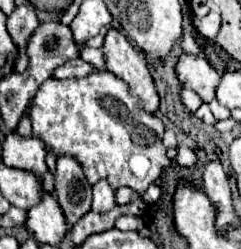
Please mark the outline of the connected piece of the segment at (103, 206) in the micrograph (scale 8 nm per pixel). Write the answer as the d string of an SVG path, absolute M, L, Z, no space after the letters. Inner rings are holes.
M99 180L93 186L93 210L109 212L111 208L115 208L115 190L109 186L107 180Z

